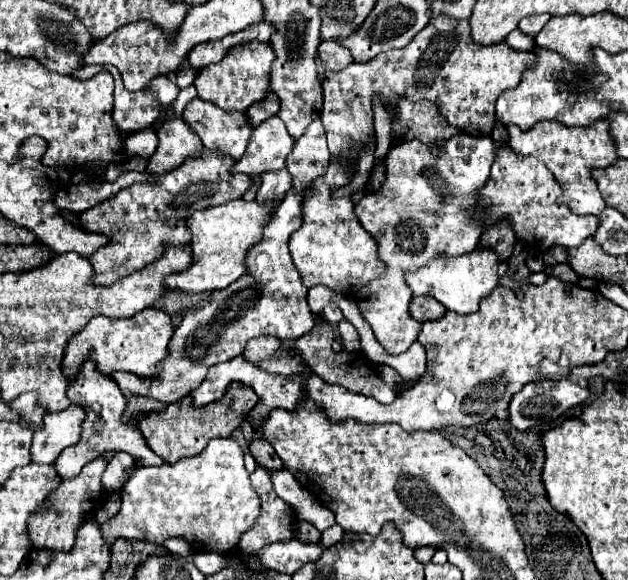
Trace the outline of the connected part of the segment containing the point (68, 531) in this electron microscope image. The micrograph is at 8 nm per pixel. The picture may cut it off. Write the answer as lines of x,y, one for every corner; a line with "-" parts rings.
98,457
96,461
84,465
82,473
74,479
62,481
50,495
48,495
48,505
40,507
36,511
36,515
32,515
32,519
28,521
28,535
32,541
32,549
34,551
42,551
42,549
52,549
52,551
70,551
74,547
76,541
76,531
82,525
84,515
94,513
100,497
102,497
102,483
100,477
106,469
106,461
104,457

